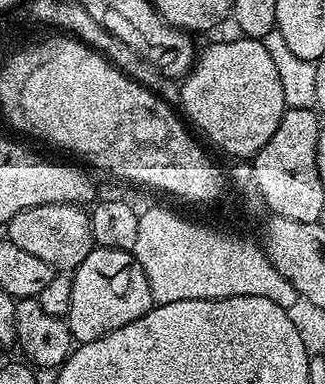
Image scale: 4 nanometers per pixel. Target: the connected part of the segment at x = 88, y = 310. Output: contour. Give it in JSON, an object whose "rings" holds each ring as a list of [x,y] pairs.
{"rings":[[[94,247],[71,276],[71,311],[67,320],[74,342],[82,345],[103,339],[103,335],[111,335],[111,331],[119,331],[127,323],[135,323],[154,306],[147,275],[130,251]]]}

